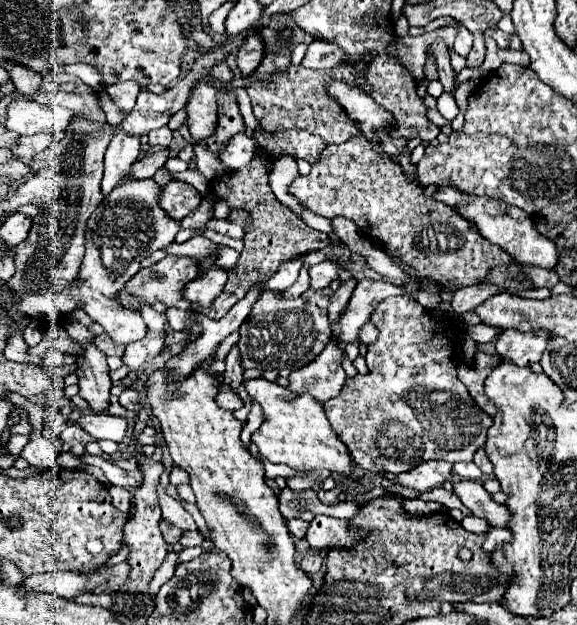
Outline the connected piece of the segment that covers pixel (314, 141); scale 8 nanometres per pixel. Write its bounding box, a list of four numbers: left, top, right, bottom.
[195,128,329,320]

